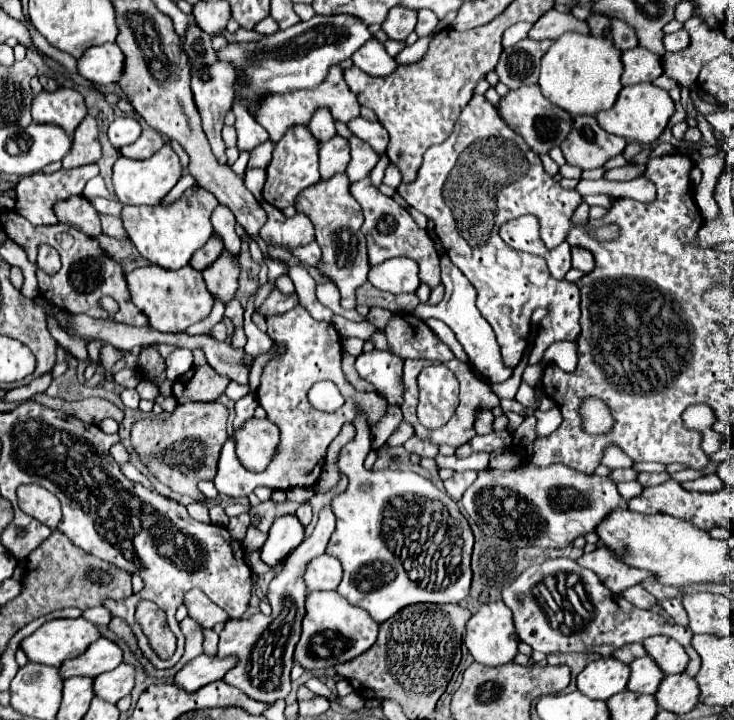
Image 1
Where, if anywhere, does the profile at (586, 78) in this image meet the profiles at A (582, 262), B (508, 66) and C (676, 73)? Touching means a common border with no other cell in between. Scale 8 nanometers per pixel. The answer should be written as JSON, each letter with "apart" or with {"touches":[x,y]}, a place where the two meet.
{"A":"apart","B":{"touches":[541,60]},"C":"apart"}

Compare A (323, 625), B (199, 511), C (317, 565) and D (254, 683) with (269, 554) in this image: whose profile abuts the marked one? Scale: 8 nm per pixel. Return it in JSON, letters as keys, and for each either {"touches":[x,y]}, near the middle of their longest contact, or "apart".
{"A":"apart","B":"apart","C":"apart","D":{"touches":[293,550]}}

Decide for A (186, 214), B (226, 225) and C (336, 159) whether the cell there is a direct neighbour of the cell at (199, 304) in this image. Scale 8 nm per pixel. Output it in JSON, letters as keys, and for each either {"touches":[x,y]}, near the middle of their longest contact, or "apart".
{"A":{"touches":[166,268]},"B":"apart","C":"apart"}

